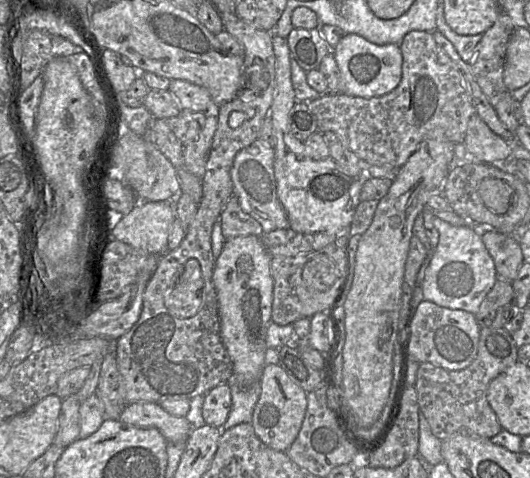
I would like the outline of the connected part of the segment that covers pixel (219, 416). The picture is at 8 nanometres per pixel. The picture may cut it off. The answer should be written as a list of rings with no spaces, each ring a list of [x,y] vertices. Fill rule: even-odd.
[[[221,383],[211,389],[204,399],[202,416],[208,425],[221,428],[231,411],[232,397],[228,383]]]

